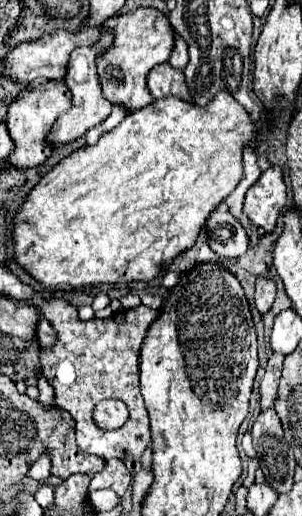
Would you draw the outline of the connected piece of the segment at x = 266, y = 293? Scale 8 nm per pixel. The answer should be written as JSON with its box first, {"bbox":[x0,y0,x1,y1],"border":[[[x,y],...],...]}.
{"bbox":[255,279,275,317],"border":[[[257,279],[257,287],[255,287],[255,307],[261,313],[261,317],[265,313],[269,313],[271,303],[275,299],[275,283],[271,279]]]}

